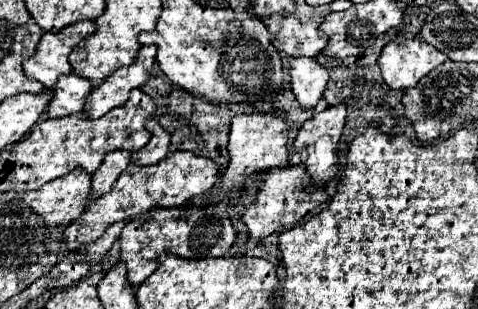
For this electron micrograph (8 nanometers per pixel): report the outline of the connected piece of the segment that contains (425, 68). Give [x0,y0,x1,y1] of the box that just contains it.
[380,39,448,89]

